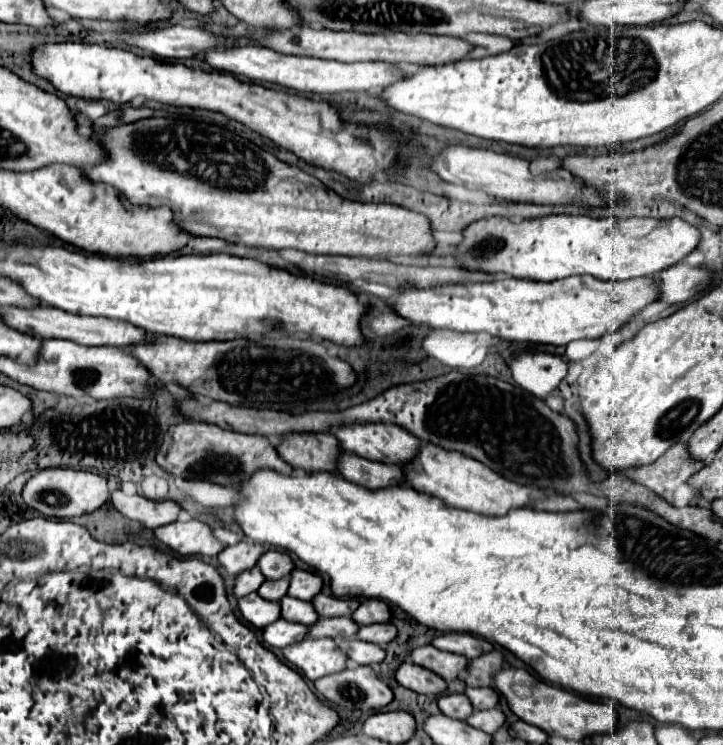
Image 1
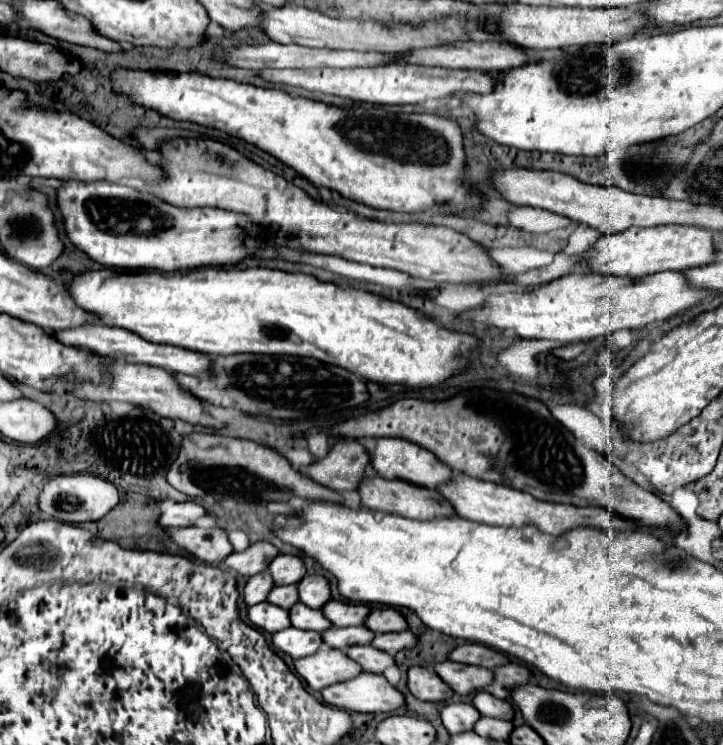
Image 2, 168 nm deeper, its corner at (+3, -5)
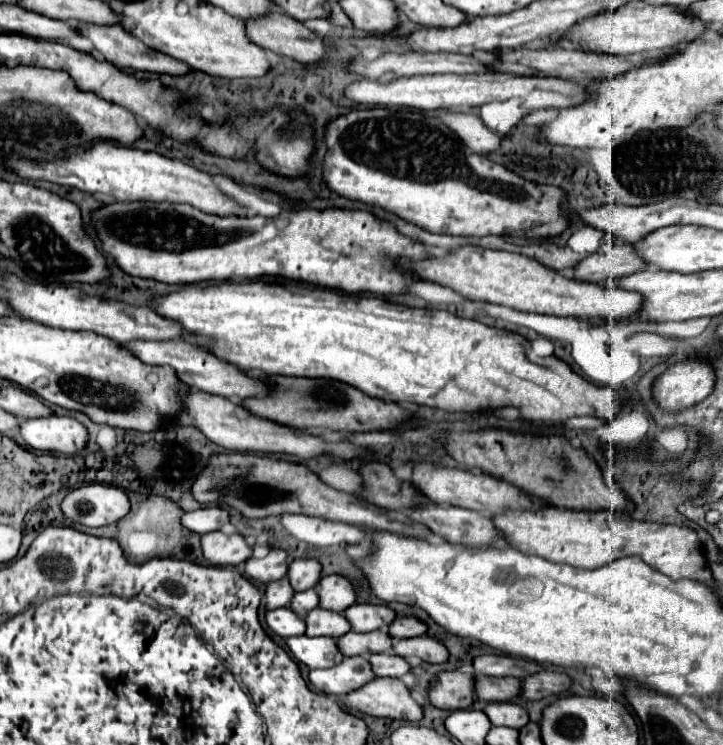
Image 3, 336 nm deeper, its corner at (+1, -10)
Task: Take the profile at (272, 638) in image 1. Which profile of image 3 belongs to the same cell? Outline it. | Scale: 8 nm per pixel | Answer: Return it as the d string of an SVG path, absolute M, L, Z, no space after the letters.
M289 637L287 645L297 661L311 669L327 669L341 663L343 655L337 651L337 639L331 637Z

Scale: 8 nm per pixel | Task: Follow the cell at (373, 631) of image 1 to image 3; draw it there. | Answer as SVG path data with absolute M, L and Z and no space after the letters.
M429 635L413 639L395 639L393 649L401 657L419 657L427 663L445 663L449 659L447 647Z

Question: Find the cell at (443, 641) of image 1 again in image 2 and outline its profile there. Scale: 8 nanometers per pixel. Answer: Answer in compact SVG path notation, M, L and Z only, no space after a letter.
M463 644L463 646L457 646L449 652L449 660L453 662L461 662L461 664L473 664L473 666L481 666L481 668L497 668L501 664L507 664L507 656L489 648L489 646L483 646L483 644Z

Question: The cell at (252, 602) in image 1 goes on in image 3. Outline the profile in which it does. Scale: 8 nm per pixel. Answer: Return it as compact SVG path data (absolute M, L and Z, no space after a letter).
M289 607L267 611L265 619L267 619L267 625L273 629L273 633L277 633L279 637L305 633L305 621L297 615L293 615L293 611Z

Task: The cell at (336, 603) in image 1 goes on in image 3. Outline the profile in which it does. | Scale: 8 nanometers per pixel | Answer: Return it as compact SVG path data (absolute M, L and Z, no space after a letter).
M351 605L345 611L345 617L351 621L353 631L359 633L367 633L367 631L375 631L375 629L387 629L389 623L393 623L395 619L395 611L389 609L387 605Z

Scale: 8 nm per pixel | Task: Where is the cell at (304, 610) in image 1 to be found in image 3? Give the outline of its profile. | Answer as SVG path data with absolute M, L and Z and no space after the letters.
M313 609L305 617L305 623L307 623L307 635L309 637L325 635L325 637L337 639L337 637L341 637L341 635L345 635L345 633L351 631L349 621L345 619L343 613L325 611L325 609Z

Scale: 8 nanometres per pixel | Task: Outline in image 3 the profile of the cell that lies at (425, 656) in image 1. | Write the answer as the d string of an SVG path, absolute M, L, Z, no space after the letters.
M477 675L477 699L485 701L515 701L521 691L521 679L517 677L489 677Z

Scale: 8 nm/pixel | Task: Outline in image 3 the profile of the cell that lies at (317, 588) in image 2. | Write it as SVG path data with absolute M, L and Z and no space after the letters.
M329 575L319 581L319 597L323 609L341 613L355 603L355 589L347 577Z

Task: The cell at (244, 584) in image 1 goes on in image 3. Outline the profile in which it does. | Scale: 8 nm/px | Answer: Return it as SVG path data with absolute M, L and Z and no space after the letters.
M283 577L279 581L273 581L267 585L265 597L267 597L267 609L279 609L279 607L287 607L289 599L293 599L295 591L289 585L289 579Z

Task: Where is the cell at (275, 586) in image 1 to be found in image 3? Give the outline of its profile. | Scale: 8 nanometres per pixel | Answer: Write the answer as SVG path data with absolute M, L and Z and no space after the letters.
M309 589L309 591L301 591L295 593L291 605L289 605L299 617L303 617L305 613L317 609L317 589Z

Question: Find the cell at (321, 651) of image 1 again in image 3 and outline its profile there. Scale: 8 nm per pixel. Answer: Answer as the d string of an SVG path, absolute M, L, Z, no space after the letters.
M345 657L337 667L311 671L309 679L319 691L345 697L349 691L361 689L365 683L375 679L375 675L365 657Z

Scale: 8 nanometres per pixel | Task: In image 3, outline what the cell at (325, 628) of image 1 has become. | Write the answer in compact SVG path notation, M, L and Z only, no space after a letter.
M349 631L337 639L337 647L343 655L369 655L369 653L393 653L393 639L387 631L369 631L369 633L355 633Z

